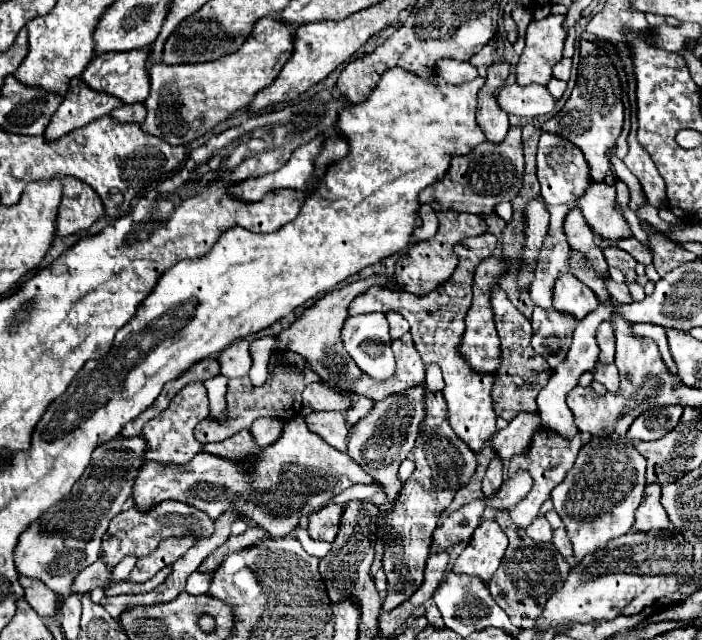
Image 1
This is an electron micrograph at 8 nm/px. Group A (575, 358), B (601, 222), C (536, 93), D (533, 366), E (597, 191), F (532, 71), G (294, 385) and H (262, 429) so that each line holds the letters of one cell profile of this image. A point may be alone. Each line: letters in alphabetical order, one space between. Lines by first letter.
A
B E
C
D
F
G
H

